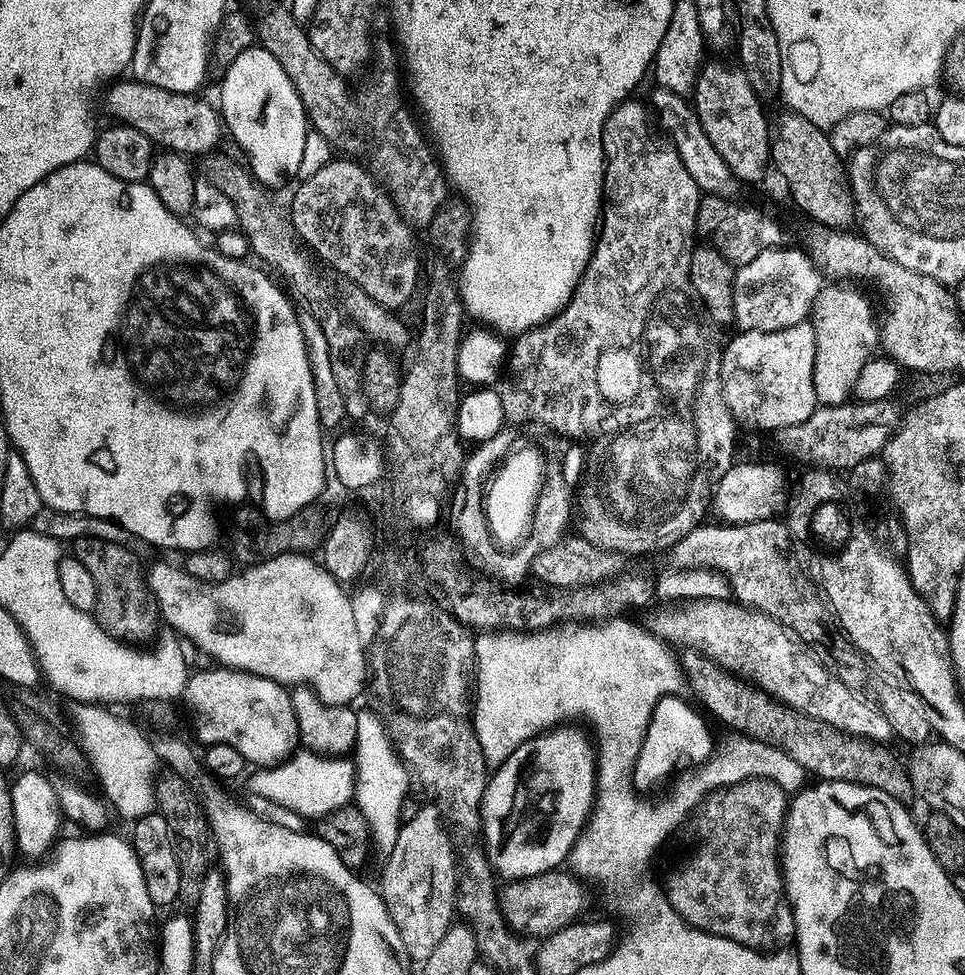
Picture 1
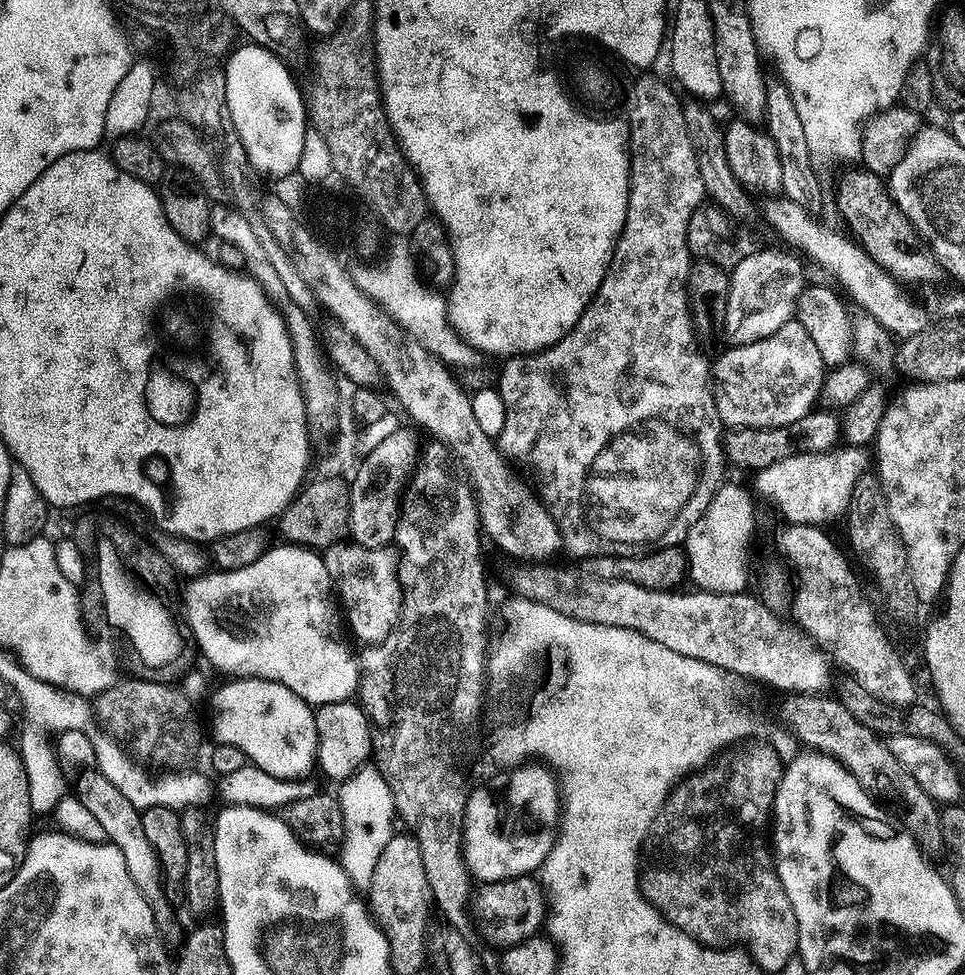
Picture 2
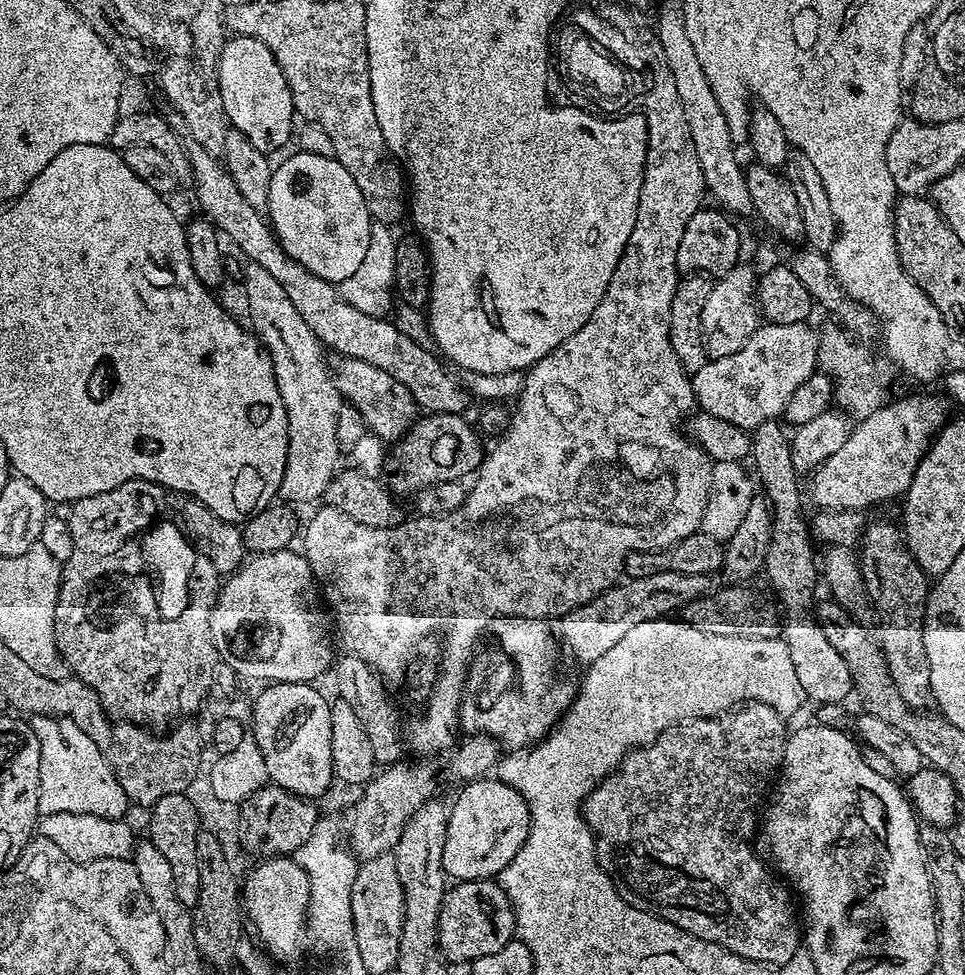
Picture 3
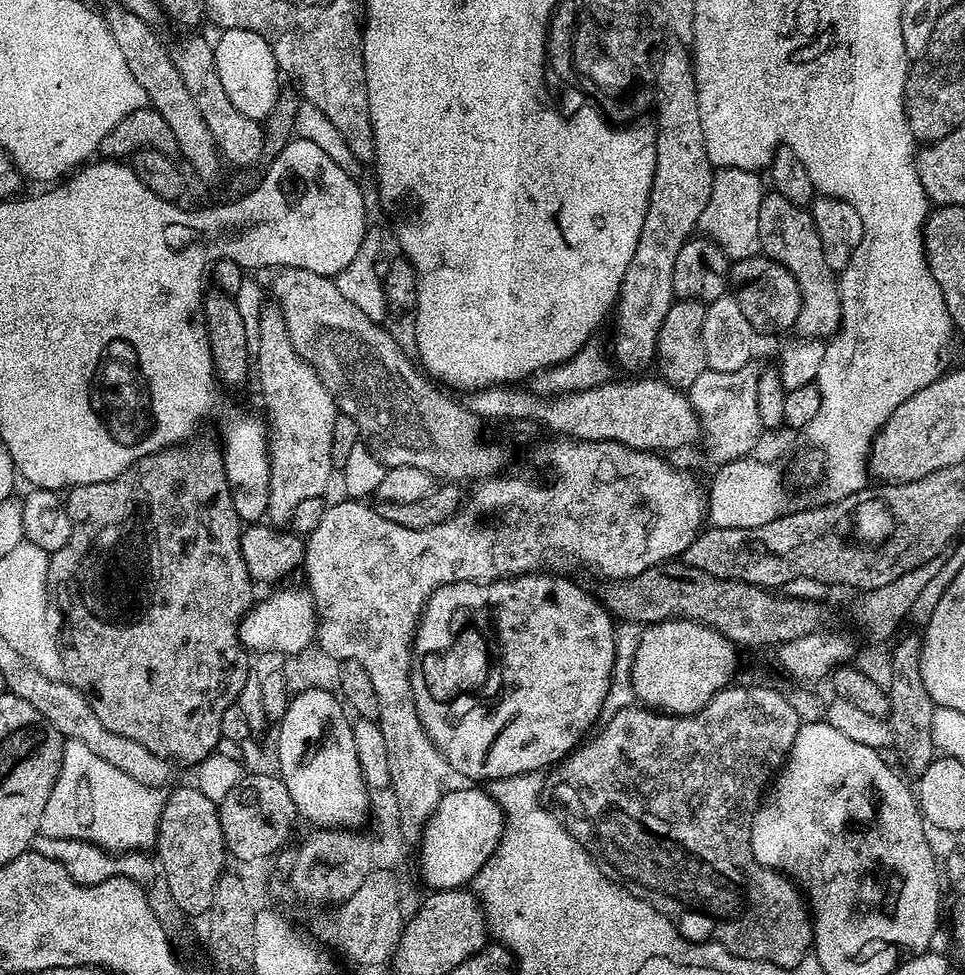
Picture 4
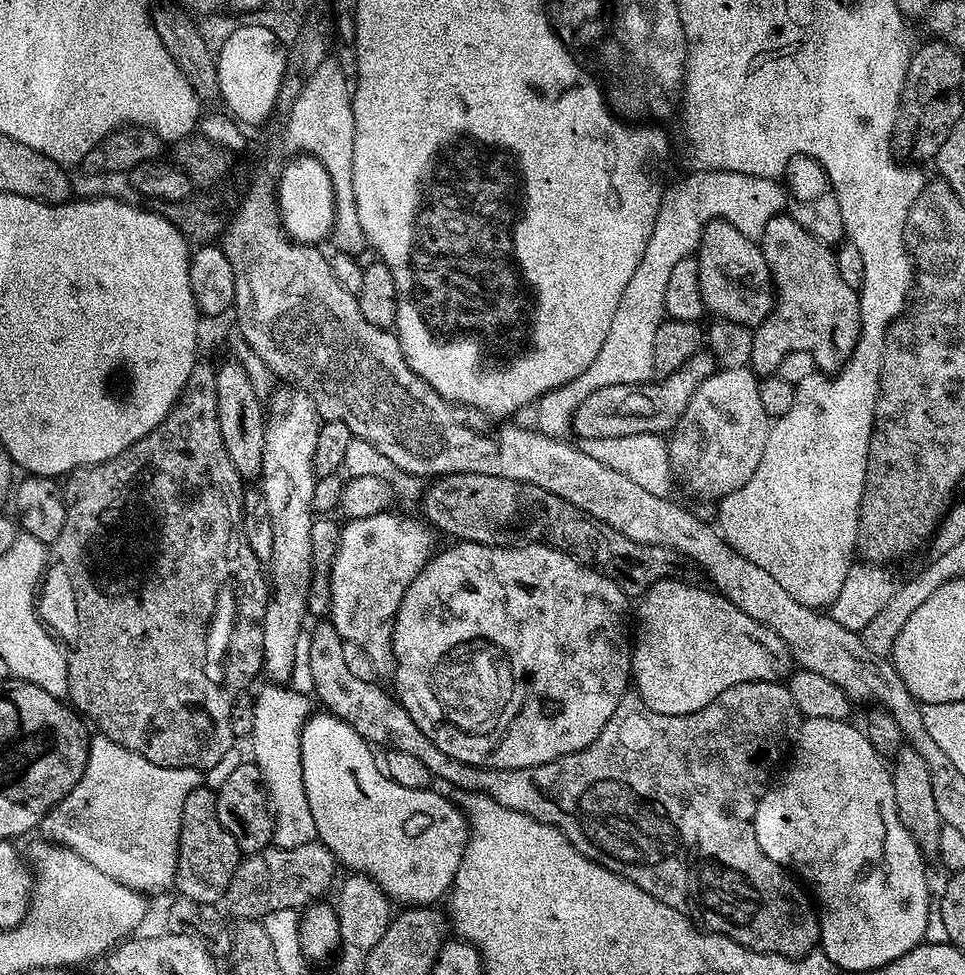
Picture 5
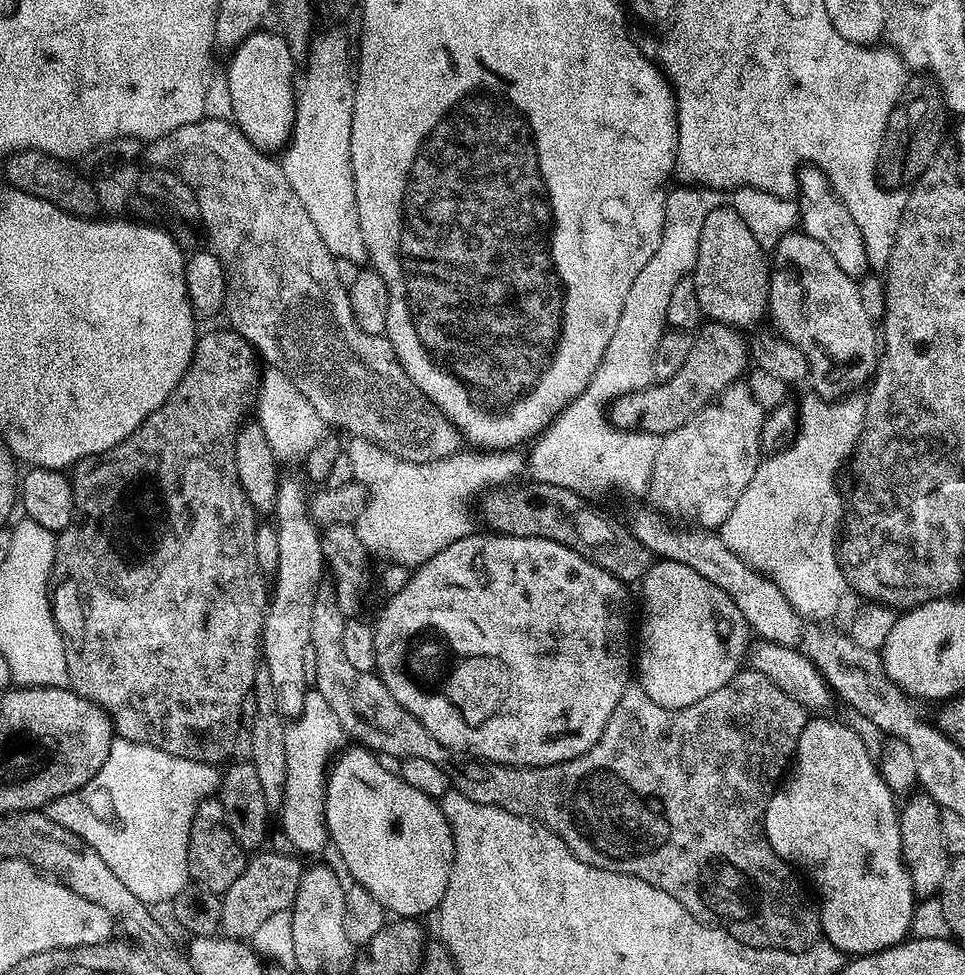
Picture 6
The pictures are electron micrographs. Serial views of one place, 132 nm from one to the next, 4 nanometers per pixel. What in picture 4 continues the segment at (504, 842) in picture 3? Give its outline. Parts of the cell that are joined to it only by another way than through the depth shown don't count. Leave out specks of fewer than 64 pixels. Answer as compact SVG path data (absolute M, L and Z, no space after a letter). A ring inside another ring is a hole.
M480 786L445 791L420 835L420 872L432 890L464 888L492 857L504 833L504 812Z

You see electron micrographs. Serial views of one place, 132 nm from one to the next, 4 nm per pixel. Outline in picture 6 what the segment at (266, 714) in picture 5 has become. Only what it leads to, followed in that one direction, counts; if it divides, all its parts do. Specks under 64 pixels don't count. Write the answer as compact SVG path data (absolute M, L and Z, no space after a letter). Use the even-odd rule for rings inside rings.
M314 690L306 694L303 714L284 733L286 738L286 786L284 787L284 836L300 852L320 852L329 843L324 820L324 792L328 789L330 765L345 747L346 733L330 710L326 698ZM341 747L341 748L340 748ZM340 748L340 749L339 749ZM337 751L337 752L336 752ZM336 752L336 753L335 753ZM333 755L333 756L332 756ZM300 851L300 852L299 852Z

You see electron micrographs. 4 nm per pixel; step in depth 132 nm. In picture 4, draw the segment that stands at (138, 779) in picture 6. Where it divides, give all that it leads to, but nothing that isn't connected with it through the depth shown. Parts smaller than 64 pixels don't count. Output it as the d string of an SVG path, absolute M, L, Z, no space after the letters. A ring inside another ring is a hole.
M68 740L64 745L60 773L50 790L50 798L46 798L46 810L42 810L39 835L86 840L103 848L105 852L148 850L156 843L165 799L165 793L159 787L138 782L138 778L130 778L130 774L118 770L118 766L112 766L106 762L106 758L94 754L90 746L77 740Z

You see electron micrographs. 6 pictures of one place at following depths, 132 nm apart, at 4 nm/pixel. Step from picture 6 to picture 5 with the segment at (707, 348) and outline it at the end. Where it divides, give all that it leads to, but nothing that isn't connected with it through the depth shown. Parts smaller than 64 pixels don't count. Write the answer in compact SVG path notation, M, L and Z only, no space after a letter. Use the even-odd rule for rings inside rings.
M701 350L690 358L674 374L653 379L646 384L626 384L604 386L594 394L582 398L582 402L572 415L570 428L585 440L602 438L622 438L630 434L668 434L682 418L690 398L698 390L704 379L717 371L716 357L708 350Z

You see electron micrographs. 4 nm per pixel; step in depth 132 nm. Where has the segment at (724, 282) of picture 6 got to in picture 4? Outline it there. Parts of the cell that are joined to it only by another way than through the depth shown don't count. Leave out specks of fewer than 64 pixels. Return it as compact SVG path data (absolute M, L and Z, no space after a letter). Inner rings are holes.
M761 254L735 261L729 267L728 282L731 295L735 297L746 316L746 322L756 334L788 331L791 333L795 329L802 298L798 290L798 282L794 274L790 274L790 270Z

